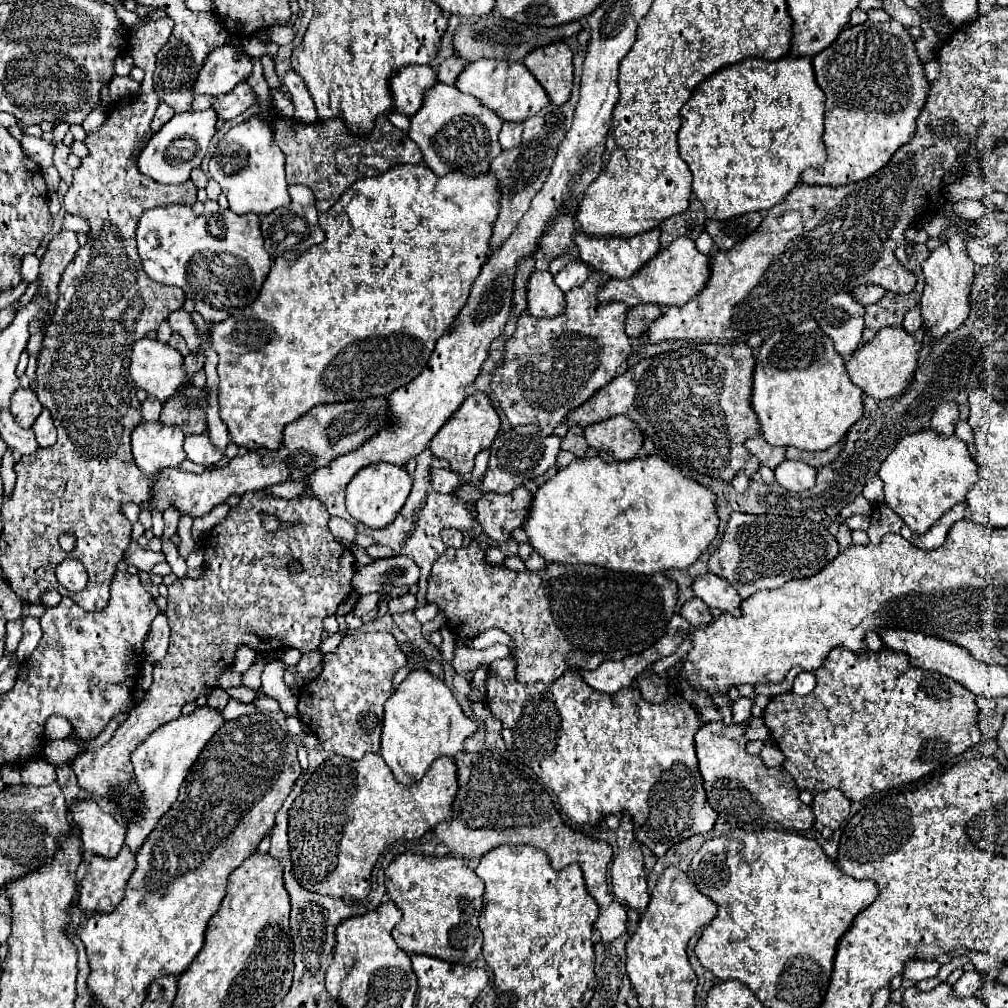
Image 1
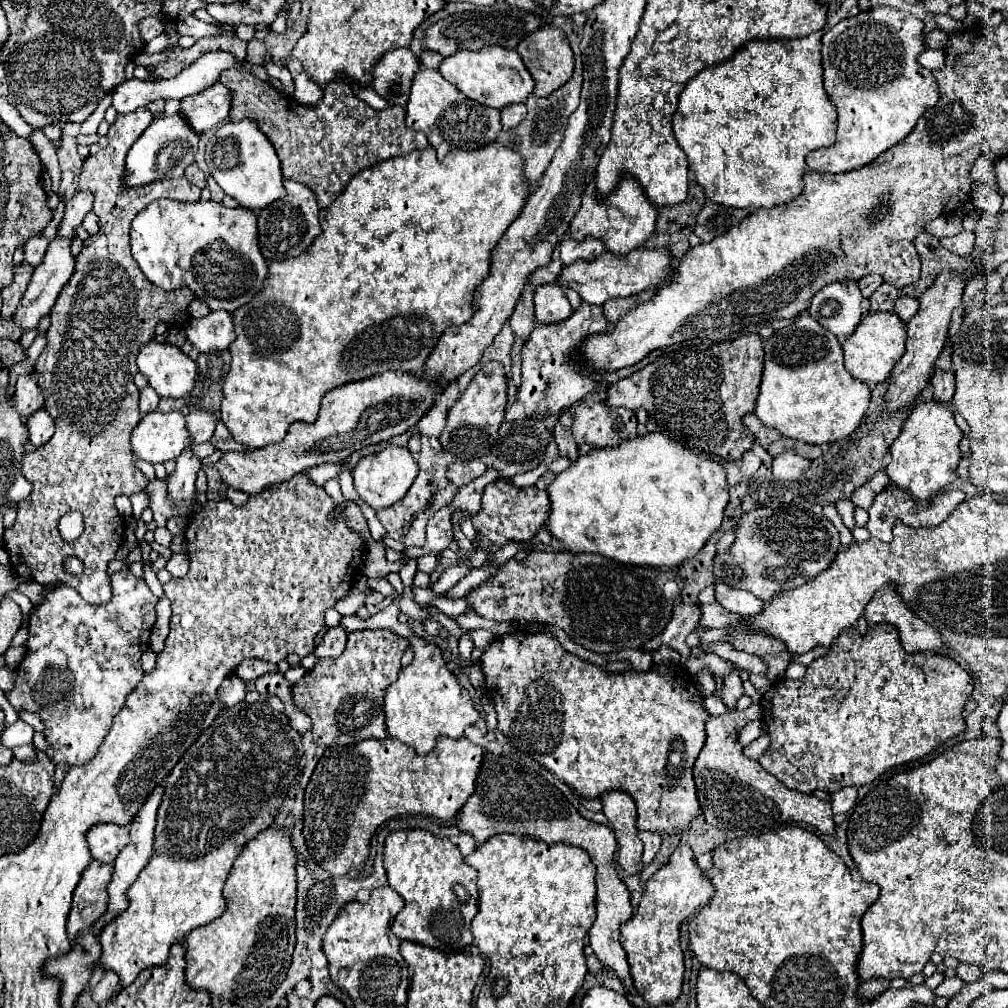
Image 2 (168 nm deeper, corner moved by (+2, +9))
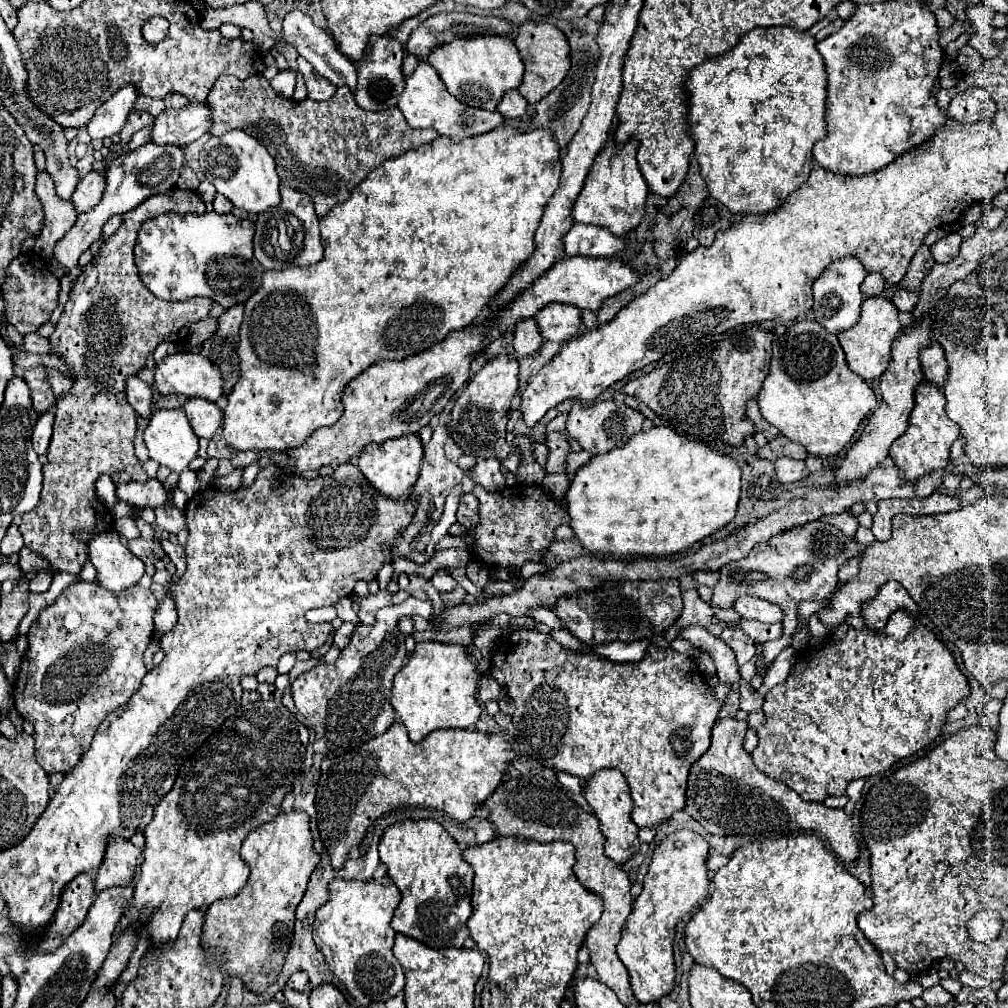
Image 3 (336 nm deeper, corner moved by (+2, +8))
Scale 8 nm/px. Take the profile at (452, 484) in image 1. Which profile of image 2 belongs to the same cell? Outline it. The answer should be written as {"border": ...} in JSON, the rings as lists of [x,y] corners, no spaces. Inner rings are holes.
{"border":[[[473,459],[473,461],[457,461],[449,467],[447,471],[447,479],[451,483],[455,483],[457,487],[481,477],[487,471],[487,465],[481,459]]]}

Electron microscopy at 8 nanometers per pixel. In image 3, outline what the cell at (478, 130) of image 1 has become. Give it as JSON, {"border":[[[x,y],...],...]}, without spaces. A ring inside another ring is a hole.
{"border":[[[421,62],[415,68],[415,72],[411,76],[407,76],[405,92],[399,98],[397,106],[403,112],[403,116],[407,118],[407,124],[411,124],[413,128],[435,128],[441,136],[449,136],[453,142],[491,132],[491,130],[495,130],[495,126],[503,124],[503,116],[499,112],[471,108],[471,106],[459,102],[455,96],[447,94],[439,74],[427,62]]]}

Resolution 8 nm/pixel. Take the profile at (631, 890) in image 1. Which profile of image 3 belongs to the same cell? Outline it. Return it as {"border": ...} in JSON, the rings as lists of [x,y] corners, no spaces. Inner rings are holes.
{"border":[[[605,768],[599,770],[585,786],[585,800],[591,804],[595,810],[595,816],[601,822],[601,830],[605,834],[605,854],[615,860],[619,866],[623,866],[627,860],[631,860],[639,852],[639,838],[637,838],[637,826],[631,820],[631,810],[633,810],[633,798],[629,792],[629,786],[619,770]]]}

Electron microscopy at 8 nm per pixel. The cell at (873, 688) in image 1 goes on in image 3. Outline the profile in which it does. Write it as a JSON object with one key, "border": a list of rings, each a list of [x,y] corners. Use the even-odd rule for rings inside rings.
{"border":[[[895,612],[891,614],[887,626],[879,632],[873,632],[869,628],[863,630],[855,630],[855,628],[847,628],[843,632],[841,638],[837,638],[833,644],[825,646],[825,648],[809,650],[807,652],[797,652],[793,670],[789,674],[789,678],[783,684],[777,684],[775,688],[771,688],[765,694],[765,704],[763,704],[763,712],[767,718],[767,724],[757,728],[757,736],[759,736],[759,744],[753,750],[751,758],[755,762],[755,766],[775,778],[785,782],[791,790],[795,790],[803,800],[811,800],[811,802],[823,802],[827,796],[841,796],[845,794],[845,788],[851,780],[859,780],[859,778],[869,778],[875,776],[883,770],[887,770],[889,766],[893,766],[895,762],[899,762],[901,758],[907,758],[915,752],[919,752],[921,748],[929,746],[943,730],[947,714],[951,712],[951,708],[955,708],[959,702],[963,702],[969,696],[969,682],[963,676],[963,672],[959,670],[955,658],[951,656],[951,652],[935,638],[933,632],[929,632],[925,626],[917,624],[907,612]]]}

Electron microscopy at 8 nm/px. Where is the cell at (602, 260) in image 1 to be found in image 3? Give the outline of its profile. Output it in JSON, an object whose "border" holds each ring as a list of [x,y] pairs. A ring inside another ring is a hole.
{"border":[[[609,134],[607,146],[603,148],[603,154],[595,158],[595,166],[591,166],[591,174],[587,174],[587,182],[573,206],[575,222],[607,228],[615,236],[625,236],[627,232],[639,226],[643,214],[647,212],[645,202],[647,202],[649,186],[641,176],[635,156],[637,156],[637,142],[627,142],[627,146],[617,150],[613,144],[613,136]]]}

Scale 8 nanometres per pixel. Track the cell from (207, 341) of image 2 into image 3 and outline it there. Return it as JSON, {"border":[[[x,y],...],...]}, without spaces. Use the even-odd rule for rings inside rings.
{"border":[[[243,304],[233,306],[231,310],[225,310],[219,318],[217,318],[217,334],[227,338],[227,336],[235,336],[239,332],[239,326],[243,322]]]}

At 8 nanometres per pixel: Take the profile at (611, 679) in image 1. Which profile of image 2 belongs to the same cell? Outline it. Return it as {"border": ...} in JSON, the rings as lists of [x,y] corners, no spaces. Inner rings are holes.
{"border":[[[677,603],[675,609],[673,609],[673,617],[671,621],[667,623],[667,627],[663,629],[663,633],[659,637],[655,637],[655,641],[651,645],[647,645],[647,649],[657,649],[661,643],[663,645],[669,645],[673,649],[677,649],[681,655],[689,657],[689,647],[685,643],[685,637],[697,627],[699,623],[699,603]]]}

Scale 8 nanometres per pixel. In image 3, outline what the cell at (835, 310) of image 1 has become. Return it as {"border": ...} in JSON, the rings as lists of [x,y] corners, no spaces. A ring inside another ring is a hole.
{"border":[[[843,258],[839,262],[835,262],[835,266],[831,266],[831,270],[827,270],[813,286],[813,318],[827,330],[827,332],[843,332],[851,326],[857,324],[859,320],[859,312],[861,312],[861,302],[863,302],[863,294],[859,290],[863,278],[867,276],[867,272],[863,270],[861,262],[857,258]]]}

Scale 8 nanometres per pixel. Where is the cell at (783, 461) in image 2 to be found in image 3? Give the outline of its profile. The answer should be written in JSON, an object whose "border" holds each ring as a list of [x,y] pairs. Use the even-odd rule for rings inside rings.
{"border":[[[779,458],[775,460],[775,470],[779,482],[797,482],[809,476],[809,470],[803,460],[793,460],[793,458]]]}

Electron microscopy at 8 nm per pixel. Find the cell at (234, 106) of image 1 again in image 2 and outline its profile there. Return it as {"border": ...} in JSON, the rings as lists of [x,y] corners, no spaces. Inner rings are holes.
{"border":[[[215,83],[211,89],[203,89],[193,97],[183,97],[179,115],[183,115],[197,135],[205,133],[207,129],[215,127],[217,123],[225,121],[231,109],[231,91]]]}

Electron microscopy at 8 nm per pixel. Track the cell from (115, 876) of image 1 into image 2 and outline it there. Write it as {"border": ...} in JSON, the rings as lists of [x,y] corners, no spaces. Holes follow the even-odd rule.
{"border":[[[91,861],[81,873],[79,885],[73,891],[73,905],[67,919],[67,935],[73,937],[89,929],[107,909],[107,885],[113,865]]]}

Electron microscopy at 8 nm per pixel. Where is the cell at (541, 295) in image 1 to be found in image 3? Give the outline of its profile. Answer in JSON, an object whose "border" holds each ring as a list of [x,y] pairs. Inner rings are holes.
{"border":[[[547,304],[535,314],[541,336],[551,342],[563,342],[579,332],[581,316],[577,306],[569,304]]]}

